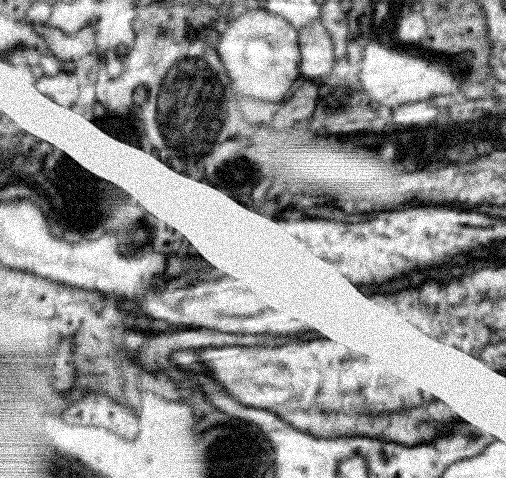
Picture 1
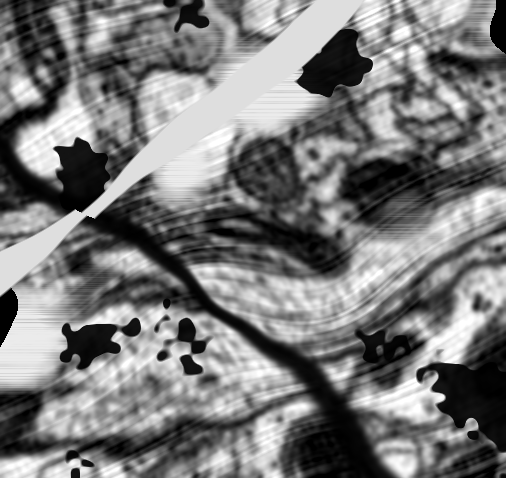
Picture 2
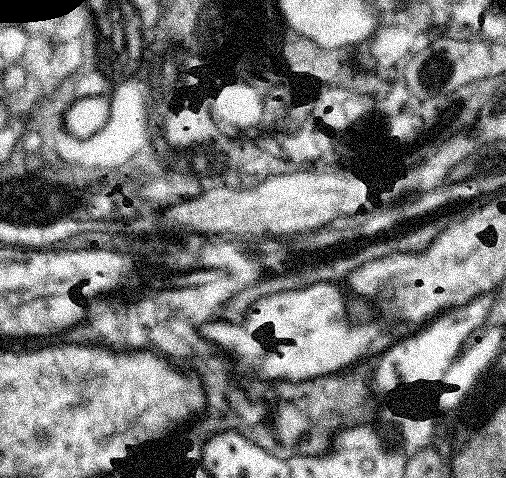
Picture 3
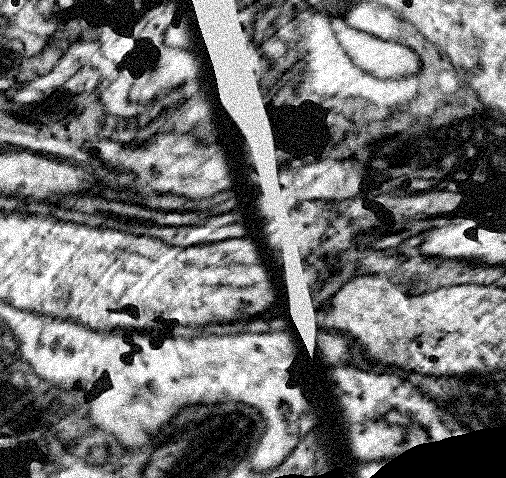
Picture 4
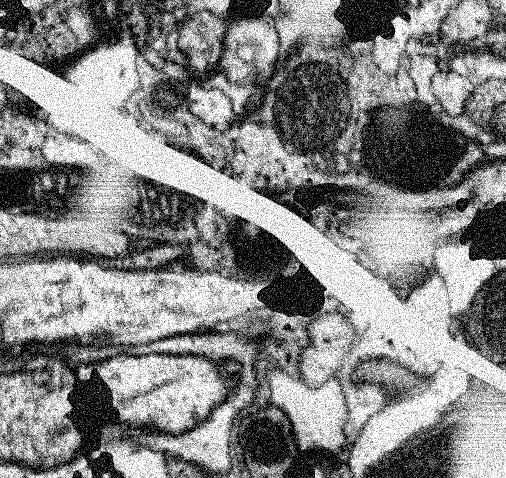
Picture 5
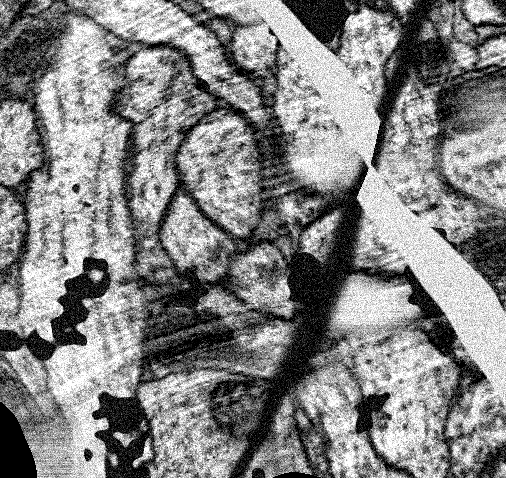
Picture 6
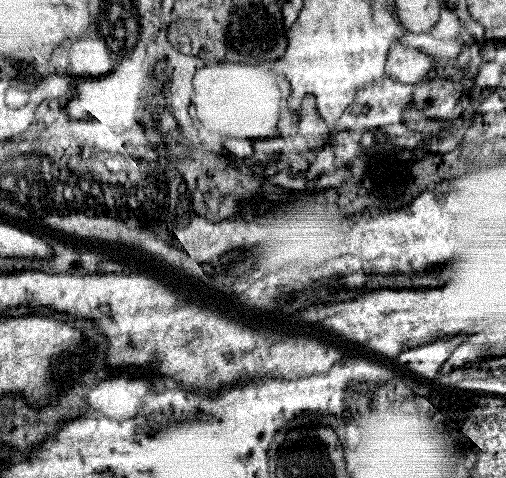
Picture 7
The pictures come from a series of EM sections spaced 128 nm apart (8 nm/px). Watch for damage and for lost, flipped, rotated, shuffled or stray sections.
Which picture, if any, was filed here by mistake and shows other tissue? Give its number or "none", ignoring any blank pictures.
6

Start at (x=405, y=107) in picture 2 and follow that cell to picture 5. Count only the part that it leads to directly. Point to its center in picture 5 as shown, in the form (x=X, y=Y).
(x=451, y=88)

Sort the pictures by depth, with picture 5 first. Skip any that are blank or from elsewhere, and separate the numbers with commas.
5, 1, 2, 7, 4, 3

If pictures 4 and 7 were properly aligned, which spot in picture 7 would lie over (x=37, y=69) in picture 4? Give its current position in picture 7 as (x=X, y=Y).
(x=391, y=111)

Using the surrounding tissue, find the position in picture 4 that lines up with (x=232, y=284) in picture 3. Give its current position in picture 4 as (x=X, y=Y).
(x=228, y=226)

